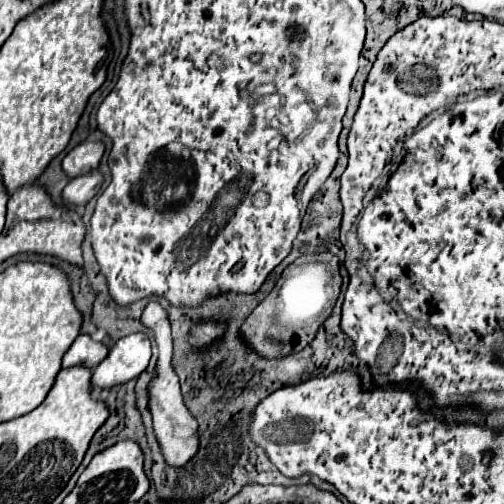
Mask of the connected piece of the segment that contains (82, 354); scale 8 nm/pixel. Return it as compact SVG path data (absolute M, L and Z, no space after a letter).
M78 335L62 359L62 369L74 365L94 369L96 365L100 365L100 361L104 361L106 355L108 355L108 347L92 341L88 335Z

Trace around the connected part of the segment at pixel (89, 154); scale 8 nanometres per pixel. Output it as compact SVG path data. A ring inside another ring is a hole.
M84 141L76 145L62 161L62 171L74 179L78 175L92 173L104 155L104 143L100 141Z

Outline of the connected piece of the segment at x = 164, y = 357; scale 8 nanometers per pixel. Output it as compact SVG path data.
M150 301L142 313L142 325L148 327L150 331L154 331L154 341L158 347L158 361L156 361L156 371L154 377L148 385L148 409L152 415L152 429L156 435L156 441L160 445L162 457L166 461L166 465L174 465L174 467L182 467L186 465L198 451L198 423L196 419L190 415L190 411L186 409L184 401L182 401L182 393L180 393L180 383L178 383L178 375L172 367L172 337L170 337L170 323L168 323L168 315L166 311L160 307L160 303Z

